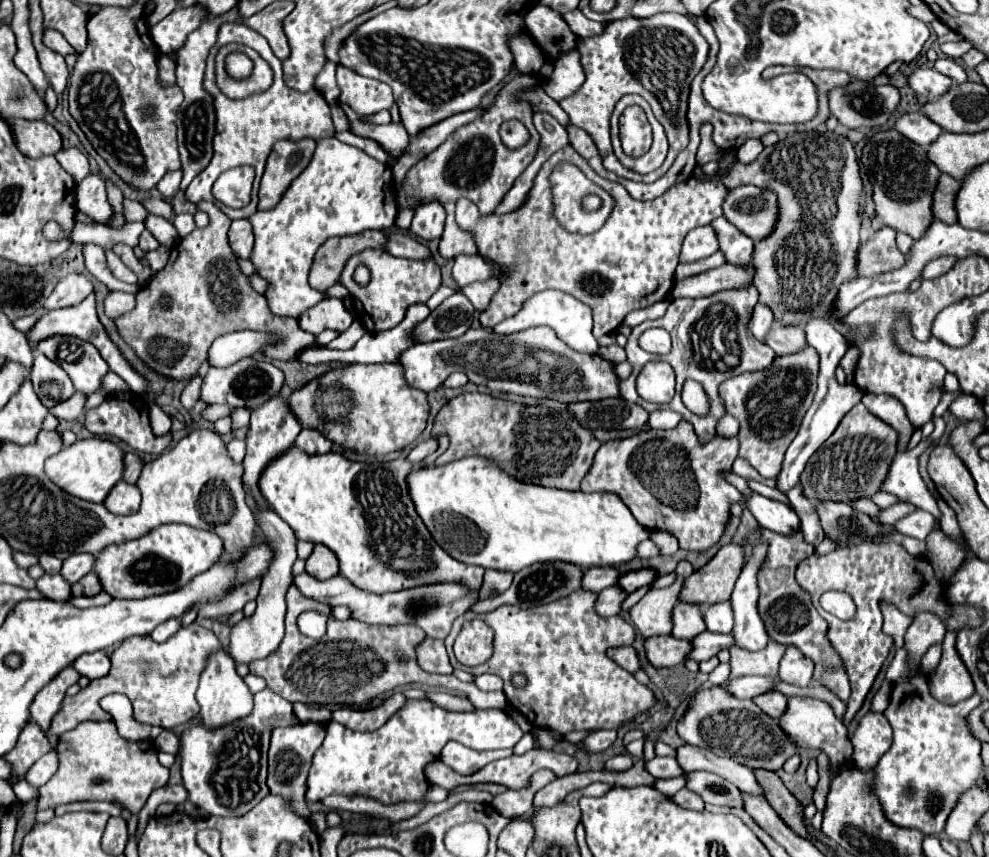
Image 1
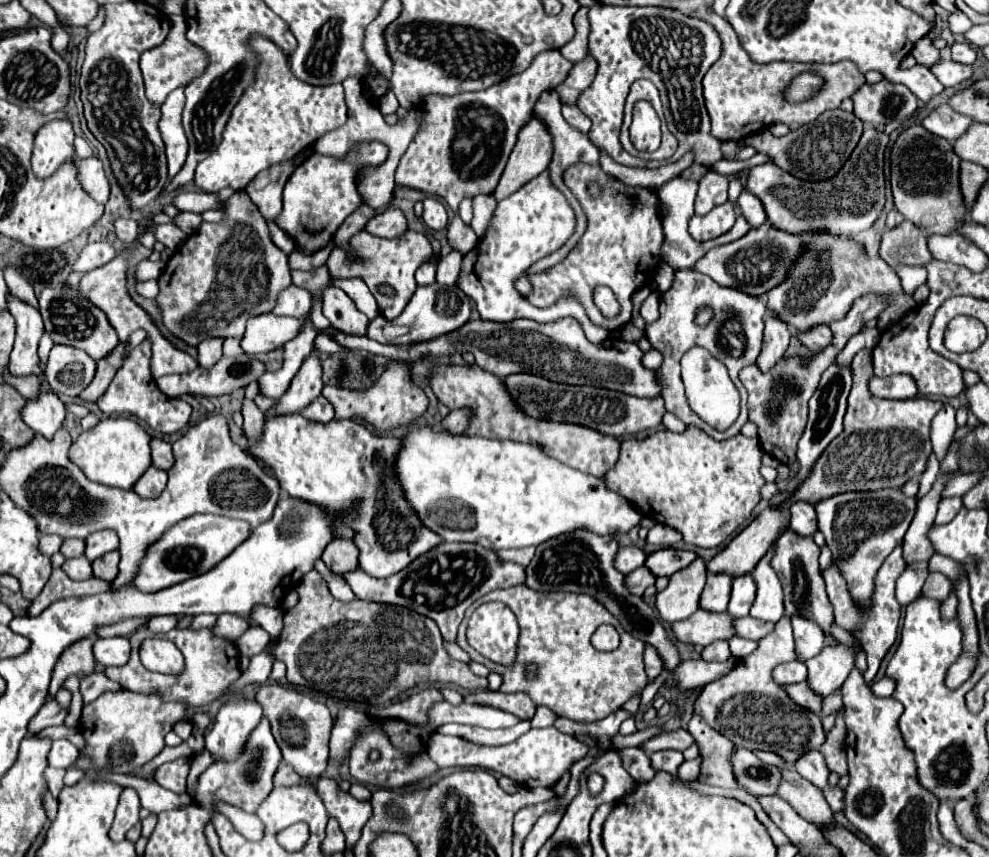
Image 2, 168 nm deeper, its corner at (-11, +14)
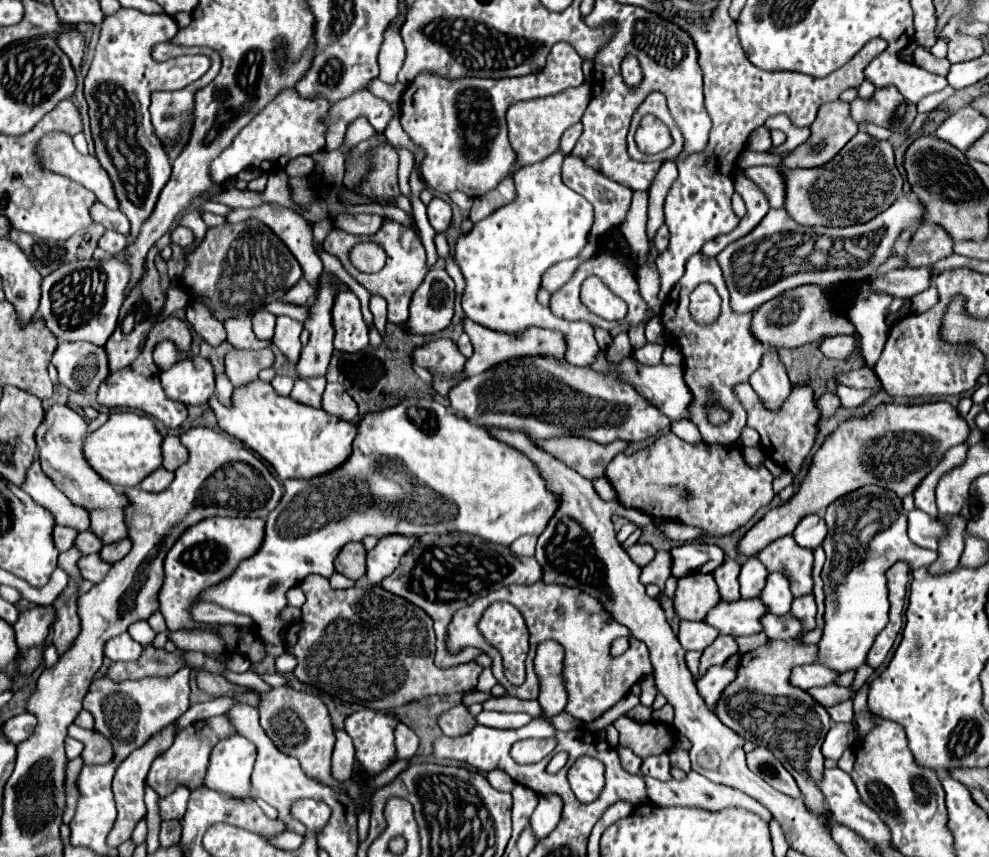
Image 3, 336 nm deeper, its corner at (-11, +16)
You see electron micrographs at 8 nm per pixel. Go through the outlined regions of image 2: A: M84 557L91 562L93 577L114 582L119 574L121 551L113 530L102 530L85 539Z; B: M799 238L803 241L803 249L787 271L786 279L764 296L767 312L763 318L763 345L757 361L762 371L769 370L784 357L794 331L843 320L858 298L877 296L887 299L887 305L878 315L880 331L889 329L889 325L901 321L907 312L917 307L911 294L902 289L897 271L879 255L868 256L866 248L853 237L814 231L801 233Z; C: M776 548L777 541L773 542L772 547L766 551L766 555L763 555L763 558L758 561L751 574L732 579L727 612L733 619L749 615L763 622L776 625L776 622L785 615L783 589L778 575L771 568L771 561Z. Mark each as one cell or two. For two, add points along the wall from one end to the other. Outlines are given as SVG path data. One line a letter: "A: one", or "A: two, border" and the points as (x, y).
A: two, border (119, 550), (113, 549), (103, 553), (91, 563)
B: two, border (767, 309), (770, 309), (794, 330)
C: two, border (751, 574), (756, 588), (749, 614)

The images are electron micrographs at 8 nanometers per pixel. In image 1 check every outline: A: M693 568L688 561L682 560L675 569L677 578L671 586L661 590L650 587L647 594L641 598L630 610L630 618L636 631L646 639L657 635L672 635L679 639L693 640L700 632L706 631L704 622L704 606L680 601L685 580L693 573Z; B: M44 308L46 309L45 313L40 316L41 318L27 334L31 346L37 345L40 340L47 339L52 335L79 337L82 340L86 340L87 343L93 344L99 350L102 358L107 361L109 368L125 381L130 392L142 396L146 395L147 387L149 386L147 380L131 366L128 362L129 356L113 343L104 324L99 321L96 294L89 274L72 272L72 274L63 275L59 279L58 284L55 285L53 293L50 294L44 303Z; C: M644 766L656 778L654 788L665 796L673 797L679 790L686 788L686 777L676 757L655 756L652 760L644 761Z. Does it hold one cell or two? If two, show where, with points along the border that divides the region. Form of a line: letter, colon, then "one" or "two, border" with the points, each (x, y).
A: two, border (680, 601), (672, 609), (671, 619), (673, 625), (671, 634)
B: two, border (94, 291), (73, 305), (48, 309), (46, 311)
C: two, border (683, 775), (669, 778), (656, 779)

